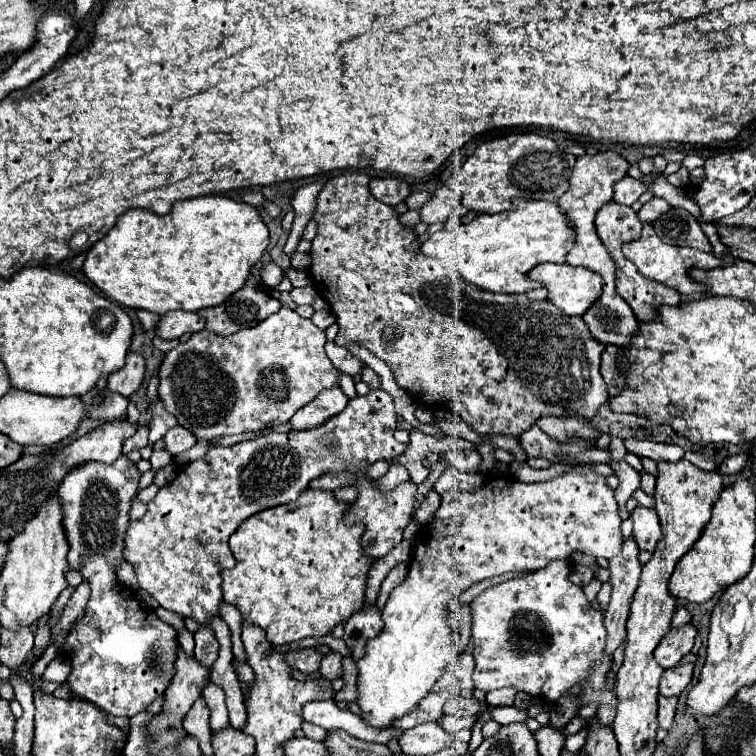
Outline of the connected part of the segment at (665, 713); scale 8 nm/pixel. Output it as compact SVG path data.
M659 696L659 726L669 730L673 726L673 716L677 708L677 698Z

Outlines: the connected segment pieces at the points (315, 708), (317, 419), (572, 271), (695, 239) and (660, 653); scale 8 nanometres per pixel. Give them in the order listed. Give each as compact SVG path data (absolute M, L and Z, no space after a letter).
M333 700L307 702L303 706L303 718L305 718L305 722L317 724L325 730L345 730L353 738L359 738L365 742L387 744L391 738L397 738L403 734L403 730L395 730L395 728L385 728L385 730L373 728L371 724L361 720L353 712L337 708L337 704Z
M341 388L321 392L311 404L307 404L307 408L301 408L291 418L291 430L309 430L325 424L329 418L337 416L347 406L347 402L349 398L343 394Z
M539 264L529 278L545 284L549 300L569 316L583 316L601 296L603 278L587 268L569 264Z
M671 208L653 224L657 236L665 244L673 246L691 246L703 252L711 252L711 242L703 234L697 220L683 208Z
M685 624L681 628L671 628L655 648L655 660L663 668L673 668L683 656L687 656L693 648L697 630L693 624Z

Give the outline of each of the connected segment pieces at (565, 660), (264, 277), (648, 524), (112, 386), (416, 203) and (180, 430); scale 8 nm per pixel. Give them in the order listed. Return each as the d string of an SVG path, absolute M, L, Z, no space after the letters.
M555 560L547 568L527 574L525 578L515 578L491 586L471 602L473 638L475 638L475 650L473 650L475 688L483 692L491 692L497 688L511 686L517 692L543 696L545 700L555 702L567 692L567 688L571 688L571 684L577 684L579 680L585 678L587 686L581 696L585 704L597 702L597 704L609 704L617 708L615 690L605 688L607 674L613 666L613 660L603 652L607 640L603 614L599 610L593 610L583 590L567 580L569 570L571 570L569 560Z
M269 262L263 270L261 270L261 282L267 286L267 288L277 288L279 282L281 282L281 270L275 262Z
M637 506L633 512L633 536L641 550L653 552L657 548L657 542L661 540L661 524L655 510Z
M129 352L125 366L109 376L107 388L123 396L131 396L133 392L139 390L143 378L145 378L145 358L137 352Z
M413 192L411 196L407 196L405 202L407 202L409 208L421 208L429 198L431 198L429 192Z
M183 426L171 428L171 430L165 434L163 440L165 440L165 450L169 450L173 456L189 450L189 448L197 442L195 436L193 436L189 430L185 430Z

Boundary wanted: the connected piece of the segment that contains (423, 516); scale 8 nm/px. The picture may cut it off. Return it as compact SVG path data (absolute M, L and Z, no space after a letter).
M430 490L421 506L415 511L413 518L420 524L425 525L433 519L434 513L439 507L440 496L435 490Z

